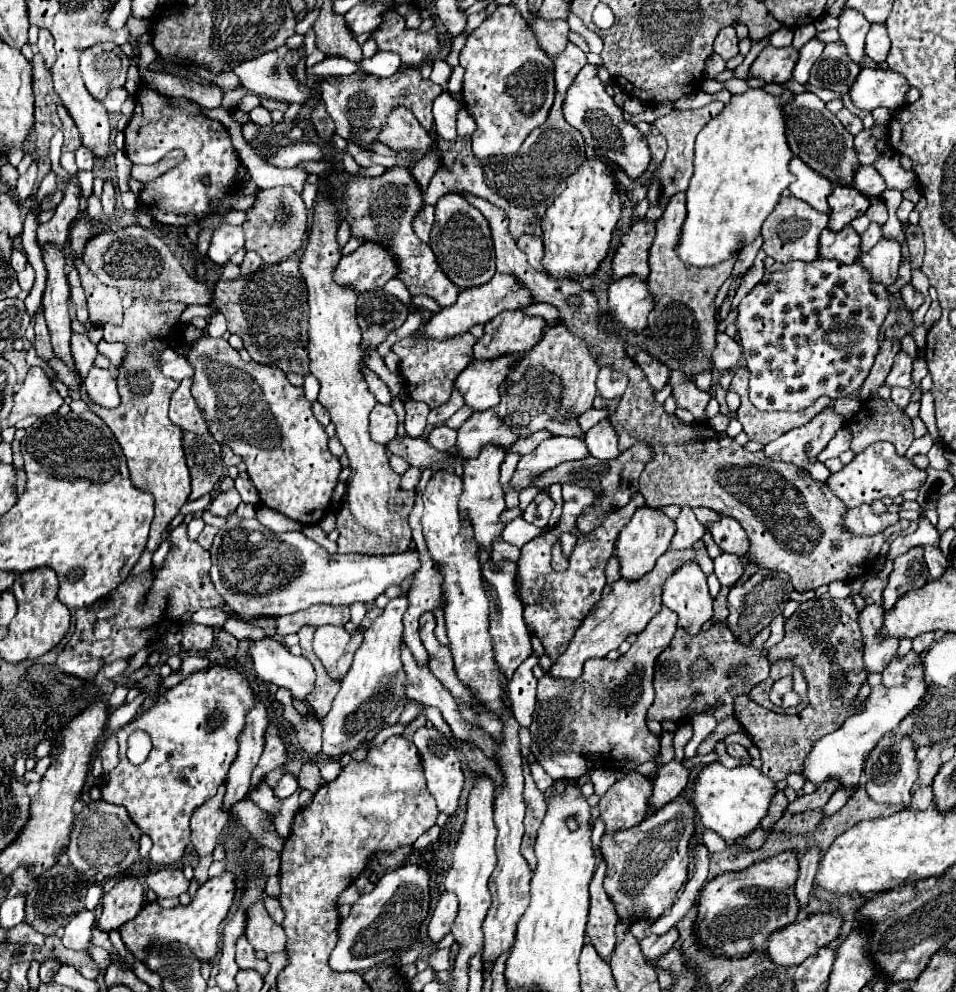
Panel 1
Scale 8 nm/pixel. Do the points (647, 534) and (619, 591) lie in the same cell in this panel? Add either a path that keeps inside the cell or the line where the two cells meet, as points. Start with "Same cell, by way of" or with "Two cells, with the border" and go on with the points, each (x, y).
Two cells, with the border (621, 578), (633, 582), (635, 579), (640, 579), (643, 575), (649, 574), (649, 571), (651, 571)

